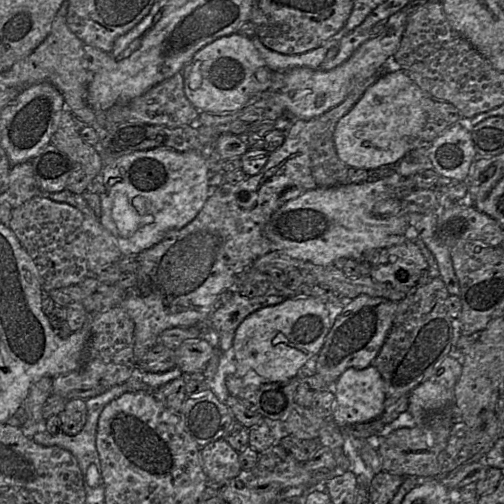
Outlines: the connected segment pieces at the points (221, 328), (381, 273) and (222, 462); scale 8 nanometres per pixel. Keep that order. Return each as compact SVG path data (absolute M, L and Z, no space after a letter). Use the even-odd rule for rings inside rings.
M236 291L225 305L215 307L210 315L210 322L217 335L220 351L226 352L232 347L235 331L246 317L261 308L279 304L285 299L274 295L248 298Z
M406 238L401 244L383 248L370 276L379 283L409 293L430 281L428 264L418 246Z
M223 438L201 448L200 456L211 486L222 486L242 471L239 452Z

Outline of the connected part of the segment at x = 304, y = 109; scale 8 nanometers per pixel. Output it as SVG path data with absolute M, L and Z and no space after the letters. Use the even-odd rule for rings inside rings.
M402 10L394 13L387 19L383 31L378 36L366 40L345 62L330 71L297 67L283 73L274 73L271 86L261 93L259 98L273 99L287 113L293 114L299 120L318 118L343 102L357 84L376 73L383 73L383 69L400 47L407 21L408 15Z

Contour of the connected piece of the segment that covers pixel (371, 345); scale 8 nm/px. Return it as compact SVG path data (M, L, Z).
M360 295L350 301L334 321L315 357L316 374L333 386L348 368L365 369L378 355L391 328L397 303L382 297Z

